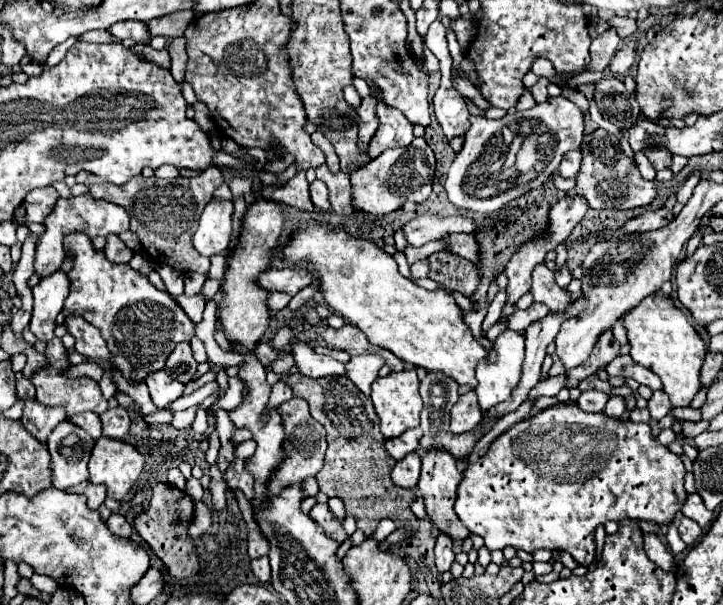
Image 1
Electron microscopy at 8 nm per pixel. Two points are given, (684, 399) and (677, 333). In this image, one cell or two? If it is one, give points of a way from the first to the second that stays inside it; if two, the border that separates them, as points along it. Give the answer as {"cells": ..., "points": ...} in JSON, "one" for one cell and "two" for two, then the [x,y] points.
{"cells":"one","points":[[678,366]]}

